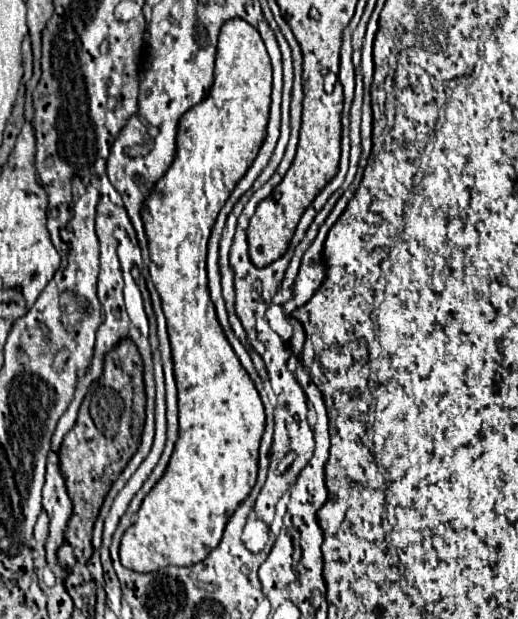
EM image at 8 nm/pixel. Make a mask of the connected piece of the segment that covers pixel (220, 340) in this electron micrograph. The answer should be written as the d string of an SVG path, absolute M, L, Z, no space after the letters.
M227 20L219 32L213 86L207 98L203 98L197 106L189 108L181 116L177 126L177 150L173 164L155 182L141 210L151 256L149 274L167 318L167 334L171 342L173 370L179 390L179 438L175 442L175 450L165 474L143 498L143 504L137 510L137 520L121 536L121 564L135 572L155 572L169 564L191 566L207 558L207 554L219 544L227 518L231 518L239 502L247 498L251 486L257 480L257 450L265 426L263 402L217 320L215 306L209 298L207 288L205 256L211 226L215 224L219 210L223 208L231 190L249 170L263 144L269 104L271 62L265 44L259 32L245 20Z

